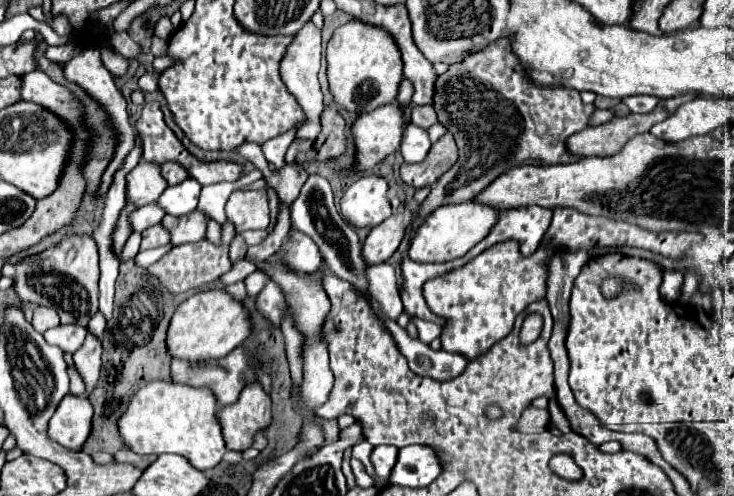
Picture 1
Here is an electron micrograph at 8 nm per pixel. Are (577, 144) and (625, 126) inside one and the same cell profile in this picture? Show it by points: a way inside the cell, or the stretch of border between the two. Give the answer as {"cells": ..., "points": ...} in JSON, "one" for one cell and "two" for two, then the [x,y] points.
{"cells":"one","points":[[599,138],[617,136]]}

